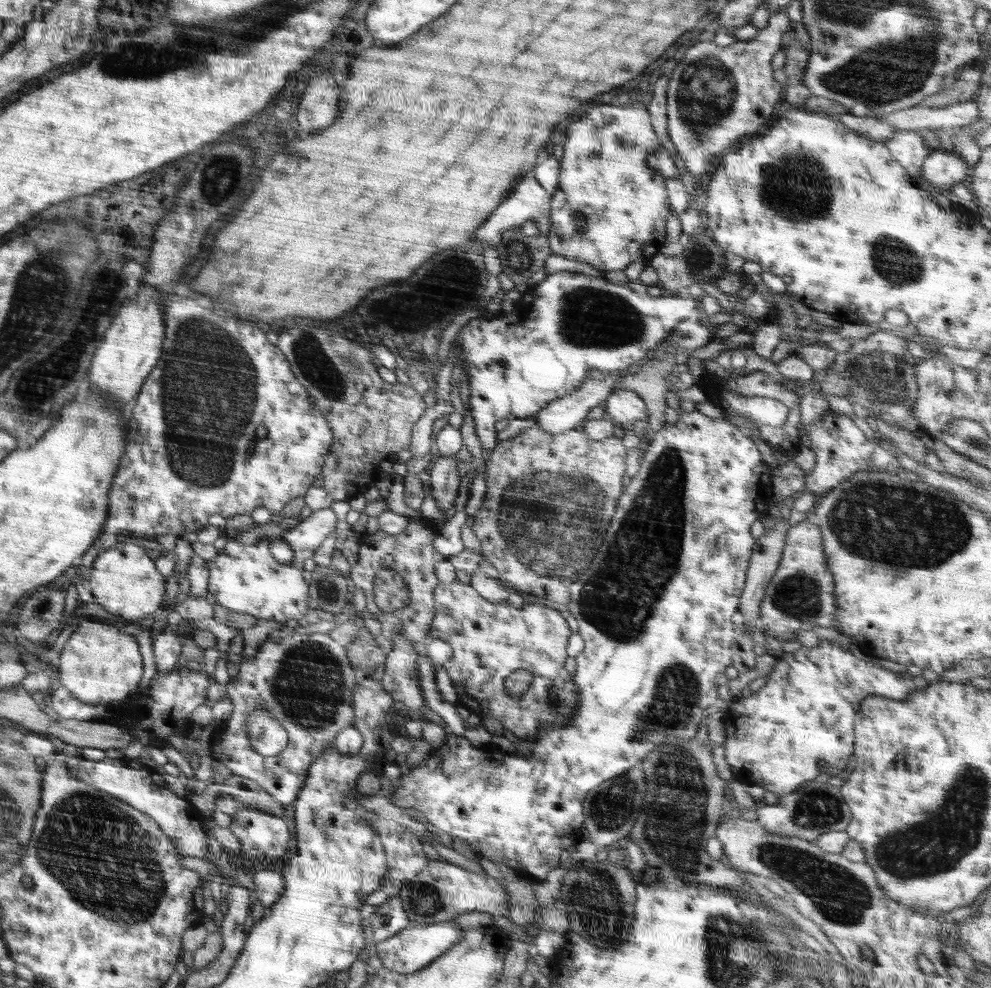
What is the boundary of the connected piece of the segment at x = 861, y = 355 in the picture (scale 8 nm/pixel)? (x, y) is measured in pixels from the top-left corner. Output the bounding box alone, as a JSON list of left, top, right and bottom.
[800,328,920,432]

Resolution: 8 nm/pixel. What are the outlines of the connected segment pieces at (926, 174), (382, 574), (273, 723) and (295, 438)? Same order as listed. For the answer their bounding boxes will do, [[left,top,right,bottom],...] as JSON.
[[921,150,969,191],[374,568,410,613],[245,707,288,756],[103,294,334,538]]

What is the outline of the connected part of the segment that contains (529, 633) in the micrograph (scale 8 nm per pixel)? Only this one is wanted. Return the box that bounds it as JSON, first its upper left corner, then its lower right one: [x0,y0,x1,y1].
[430,579,579,743]

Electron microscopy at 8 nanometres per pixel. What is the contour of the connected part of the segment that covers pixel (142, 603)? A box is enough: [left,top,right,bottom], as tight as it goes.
[88,541,166,623]

